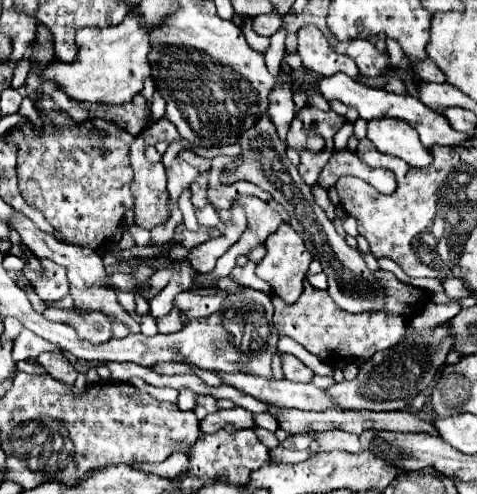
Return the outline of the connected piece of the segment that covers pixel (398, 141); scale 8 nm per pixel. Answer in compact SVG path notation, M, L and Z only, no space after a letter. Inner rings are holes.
M375 118L369 122L367 138L379 152L397 156L415 168L431 164L431 152L421 144L415 128L399 118Z

